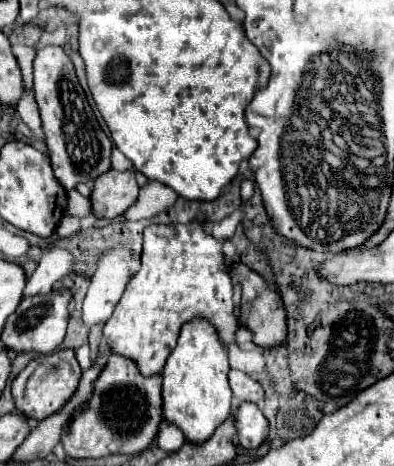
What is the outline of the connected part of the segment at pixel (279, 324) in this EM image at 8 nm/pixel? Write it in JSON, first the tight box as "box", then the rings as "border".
{"box":[233,264,287,348],"border":[[[233,264],[233,274],[239,278],[243,286],[243,300],[241,300],[241,326],[245,326],[253,334],[253,342],[261,348],[275,348],[279,346],[287,336],[287,318],[285,318],[285,306],[277,292],[269,290],[269,284],[253,270],[249,270],[245,264]]]}

